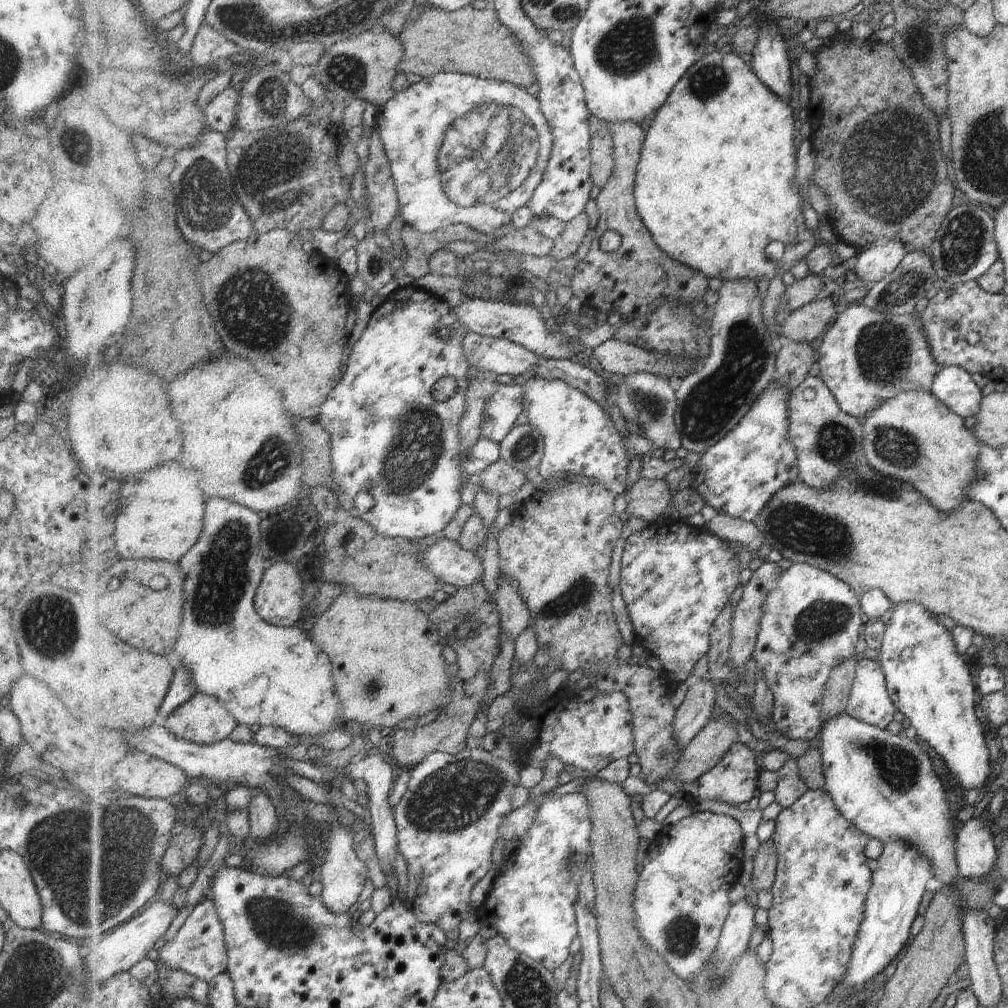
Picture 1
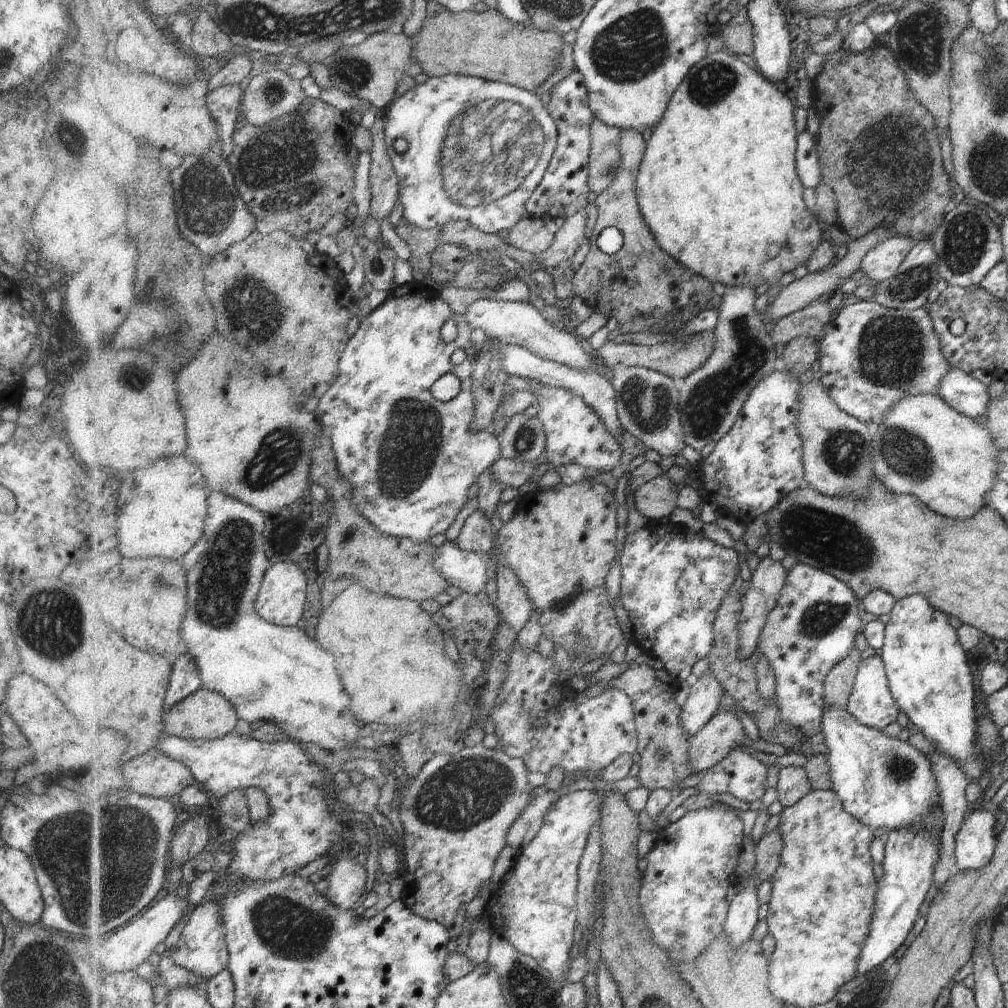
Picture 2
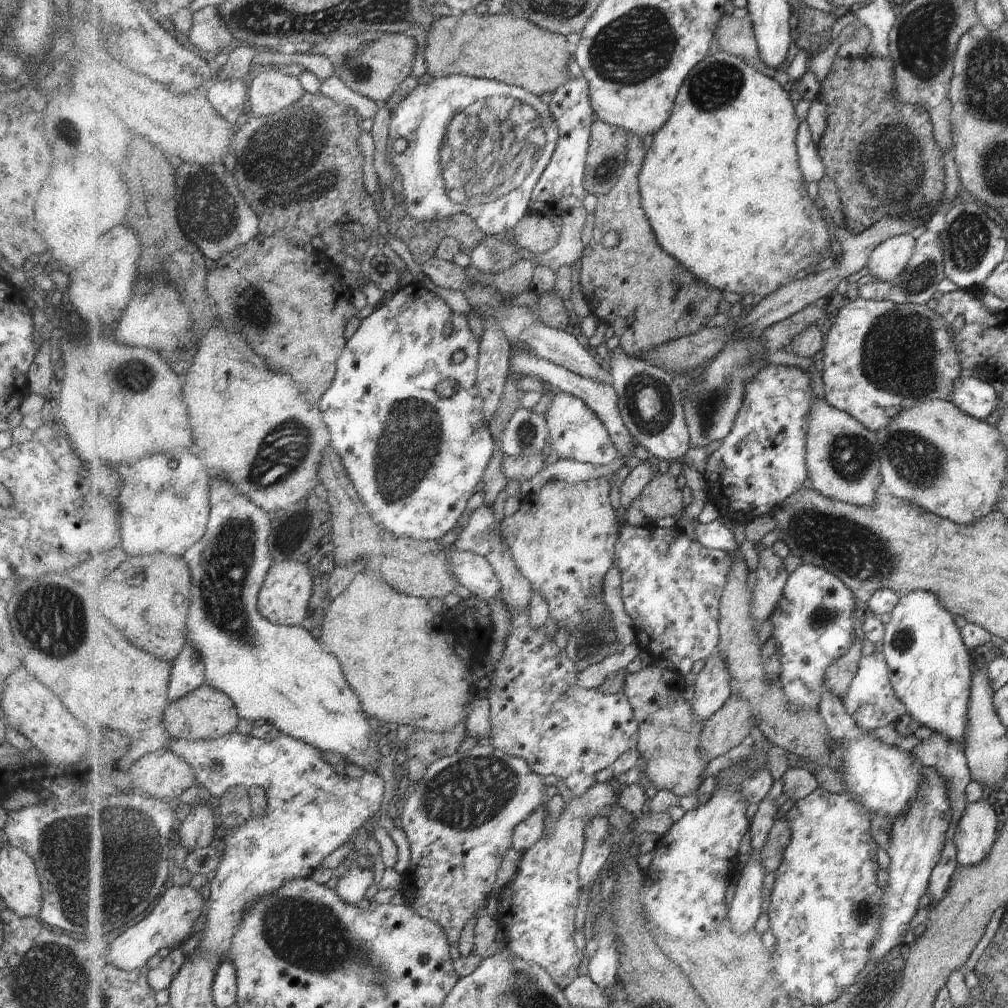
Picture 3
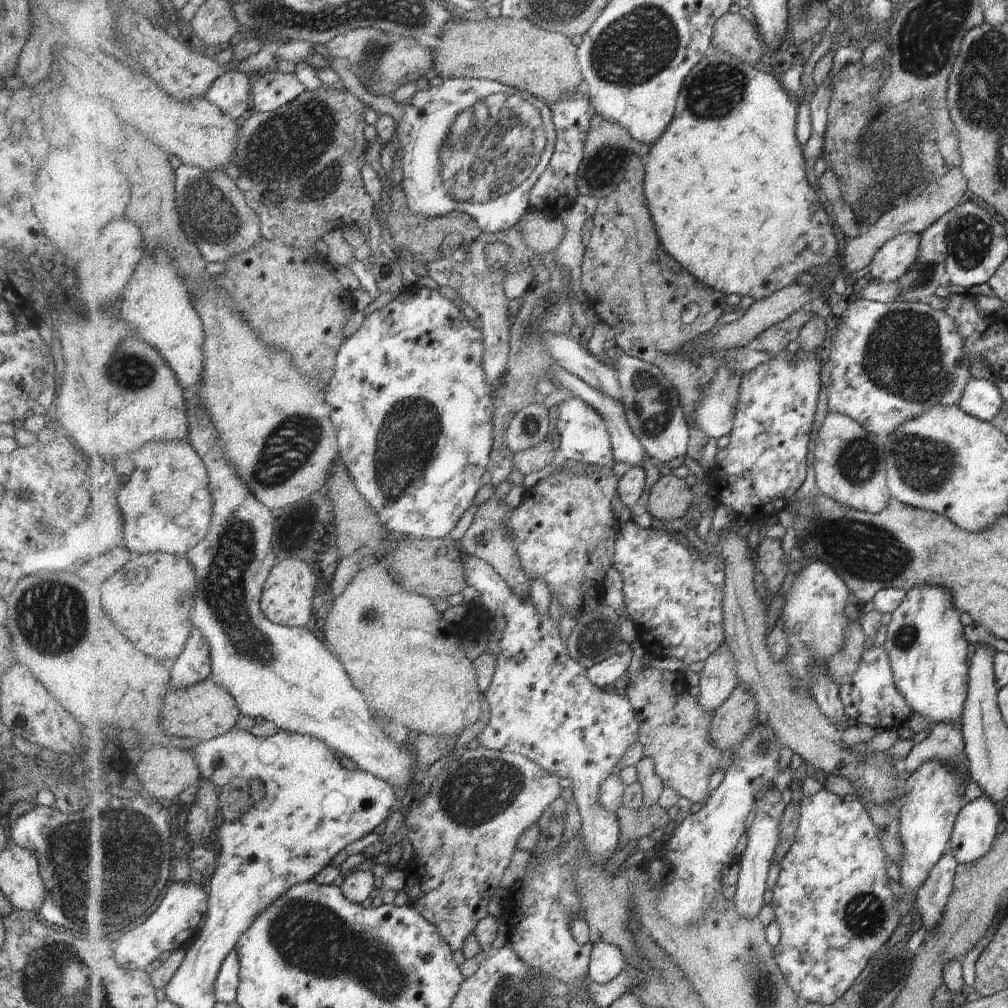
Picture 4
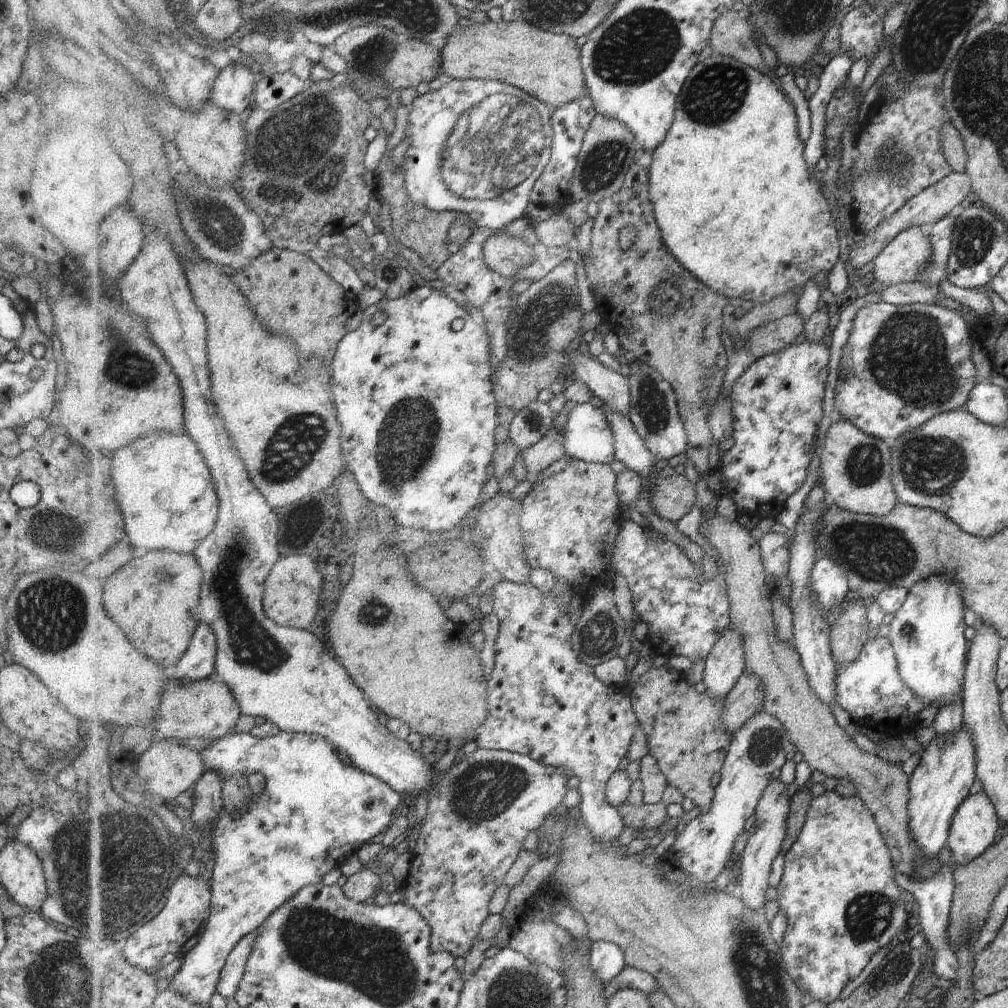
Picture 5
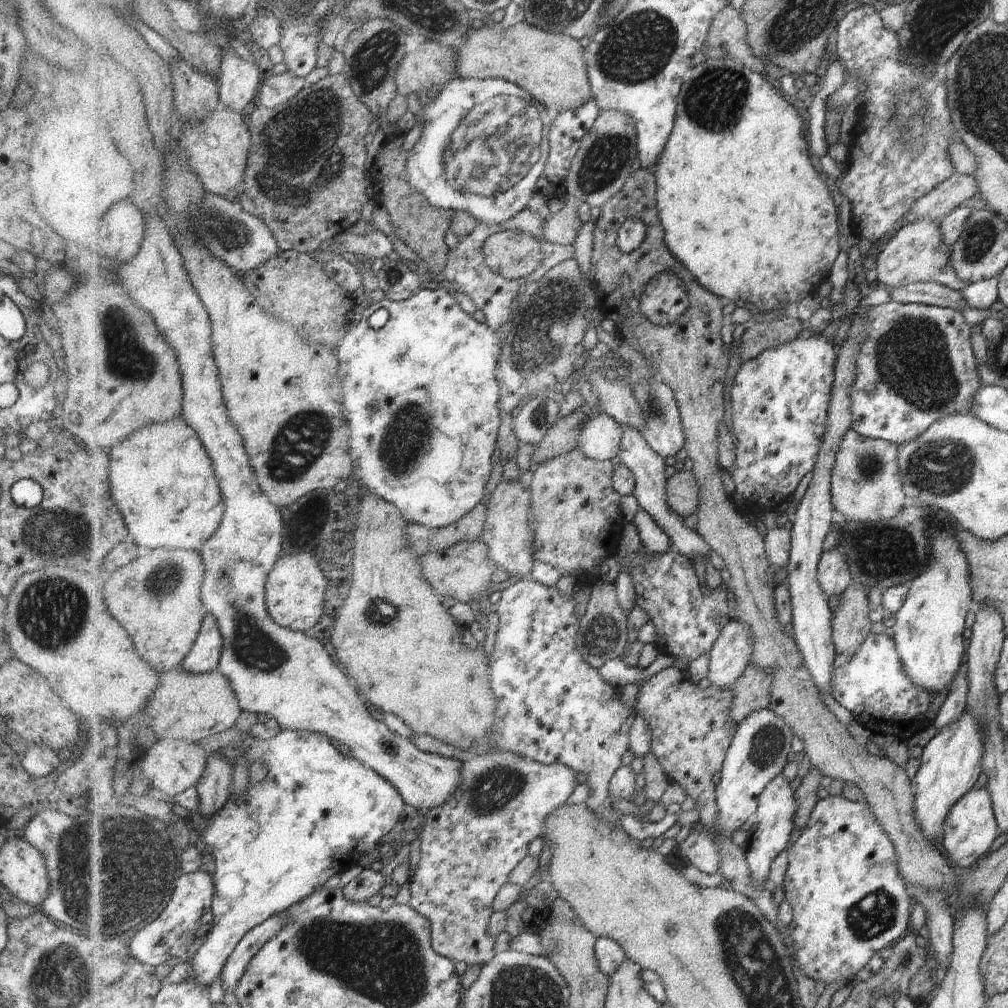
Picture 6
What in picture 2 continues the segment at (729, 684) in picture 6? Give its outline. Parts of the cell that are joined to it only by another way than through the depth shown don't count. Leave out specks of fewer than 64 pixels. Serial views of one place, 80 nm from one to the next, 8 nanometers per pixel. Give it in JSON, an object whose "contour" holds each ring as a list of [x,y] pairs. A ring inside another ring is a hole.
{"contour":[[[707,670],[692,686],[688,701],[682,706],[682,723],[693,738],[720,710],[725,688],[721,681]]]}

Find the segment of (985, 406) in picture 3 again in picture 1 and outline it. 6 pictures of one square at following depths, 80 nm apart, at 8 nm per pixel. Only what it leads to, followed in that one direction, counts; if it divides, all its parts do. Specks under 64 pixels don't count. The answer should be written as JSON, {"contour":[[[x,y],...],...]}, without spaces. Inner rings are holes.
{"contour":[[[958,366],[942,367],[934,377],[930,393],[962,419],[974,416],[982,397],[970,374]]]}

